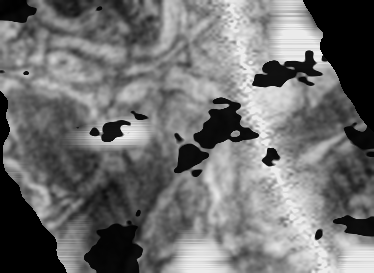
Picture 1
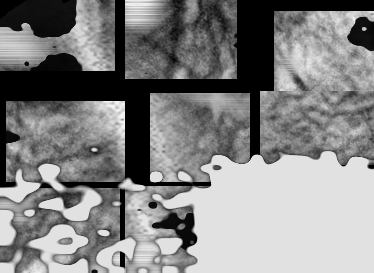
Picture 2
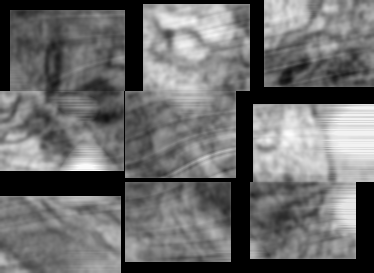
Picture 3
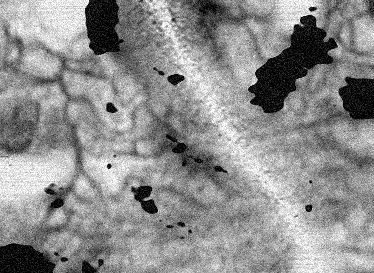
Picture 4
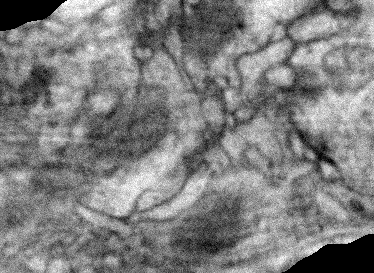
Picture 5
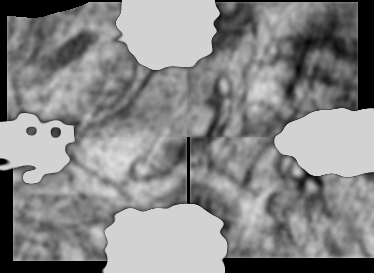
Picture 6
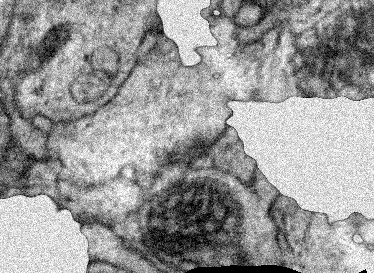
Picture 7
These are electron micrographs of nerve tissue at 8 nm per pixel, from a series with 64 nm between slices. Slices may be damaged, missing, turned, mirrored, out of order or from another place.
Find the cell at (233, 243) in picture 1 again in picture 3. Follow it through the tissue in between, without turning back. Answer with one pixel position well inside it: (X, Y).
(26, 153)

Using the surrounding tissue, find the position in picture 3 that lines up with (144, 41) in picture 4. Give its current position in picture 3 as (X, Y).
(3, 216)

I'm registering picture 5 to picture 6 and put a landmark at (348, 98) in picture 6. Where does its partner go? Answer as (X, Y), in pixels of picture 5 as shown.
(348, 44)

